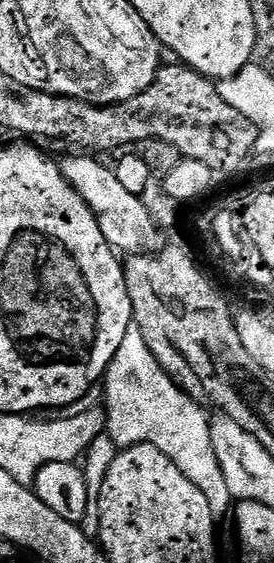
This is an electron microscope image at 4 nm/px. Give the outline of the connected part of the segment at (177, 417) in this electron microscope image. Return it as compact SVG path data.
M132 324L117 347L117 355L109 363L105 374L105 408L107 433L119 444L152 445L157 447L209 499L209 507L217 519L230 514L233 500L210 438L211 417L200 402L194 401L182 385L178 385L157 363L145 335Z

